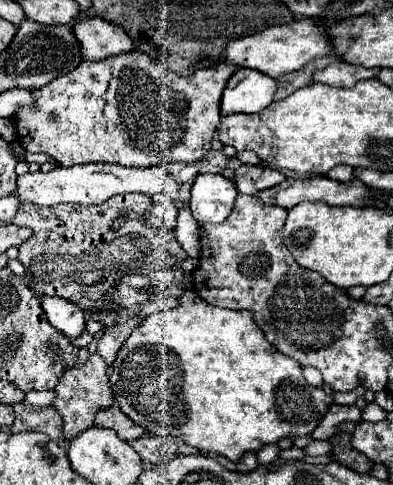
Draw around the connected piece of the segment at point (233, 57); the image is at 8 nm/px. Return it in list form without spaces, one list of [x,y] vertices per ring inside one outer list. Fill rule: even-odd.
[[[293,20],[283,26],[271,26],[253,36],[231,40],[225,46],[223,60],[229,64],[235,64],[239,68],[251,68],[251,70],[263,72],[271,78],[279,78],[283,74],[303,68],[309,60],[313,60],[317,56],[327,56],[331,50],[333,50],[331,40],[327,38],[325,28],[315,26],[313,20]]]

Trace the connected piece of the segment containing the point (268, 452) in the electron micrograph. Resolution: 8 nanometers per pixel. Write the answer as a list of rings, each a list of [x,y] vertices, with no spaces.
[[[271,444],[271,446],[263,448],[261,452],[257,452],[257,460],[259,460],[261,466],[267,466],[267,464],[271,464],[277,458],[277,454],[279,454],[279,448],[275,444]]]

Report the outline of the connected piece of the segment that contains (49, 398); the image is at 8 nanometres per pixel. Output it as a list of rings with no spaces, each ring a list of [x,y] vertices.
[[[31,390],[25,394],[25,400],[33,406],[51,406],[53,402],[53,390],[43,390],[43,392],[37,392],[37,390]]]

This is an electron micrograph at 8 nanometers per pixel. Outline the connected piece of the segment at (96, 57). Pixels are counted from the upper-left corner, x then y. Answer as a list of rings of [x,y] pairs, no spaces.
[[[101,18],[77,20],[73,32],[79,38],[83,60],[89,62],[99,62],[133,50],[133,40],[127,36],[127,32]]]

